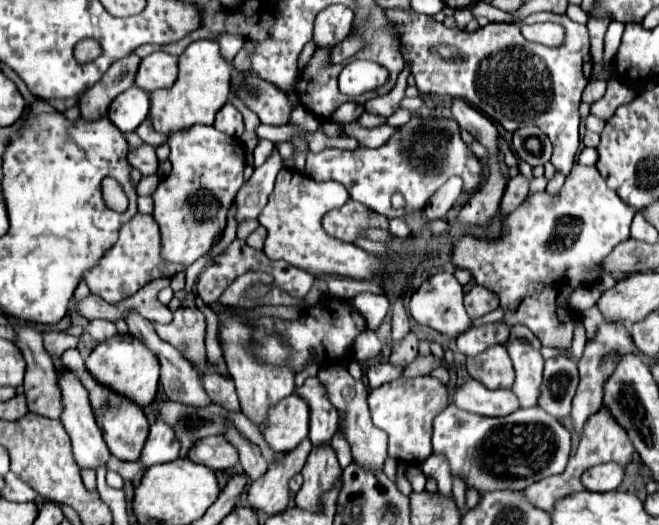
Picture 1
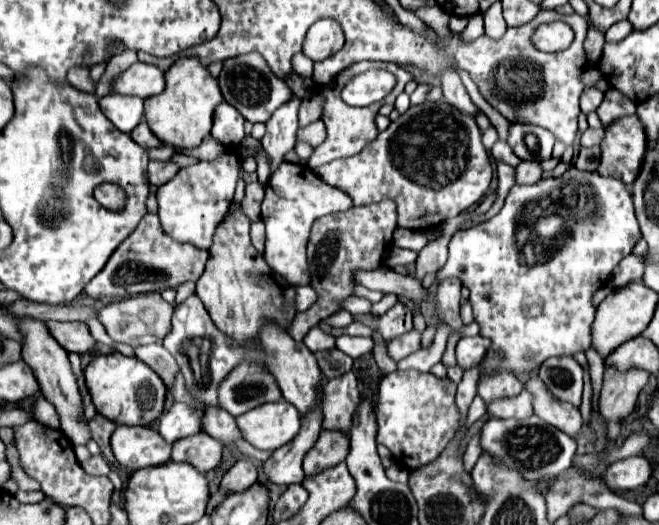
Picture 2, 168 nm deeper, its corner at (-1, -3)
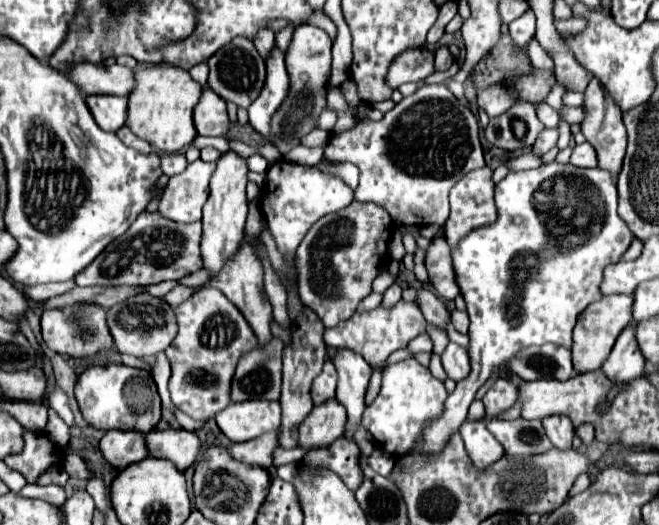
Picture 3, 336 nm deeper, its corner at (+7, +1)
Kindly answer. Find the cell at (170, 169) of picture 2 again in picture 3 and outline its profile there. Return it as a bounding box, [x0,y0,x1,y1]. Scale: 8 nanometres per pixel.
[161,152,187,176]

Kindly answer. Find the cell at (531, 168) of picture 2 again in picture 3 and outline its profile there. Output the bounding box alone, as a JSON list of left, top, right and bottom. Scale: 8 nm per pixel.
[533,128,557,156]

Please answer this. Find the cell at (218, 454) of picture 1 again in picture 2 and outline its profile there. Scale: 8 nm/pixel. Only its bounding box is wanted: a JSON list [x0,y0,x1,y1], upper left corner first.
[171,432,223,472]

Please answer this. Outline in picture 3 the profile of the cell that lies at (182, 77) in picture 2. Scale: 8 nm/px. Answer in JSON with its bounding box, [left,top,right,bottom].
[127,64,203,152]

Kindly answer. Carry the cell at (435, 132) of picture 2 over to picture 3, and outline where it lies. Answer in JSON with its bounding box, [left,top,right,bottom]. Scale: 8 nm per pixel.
[325,84,483,226]

